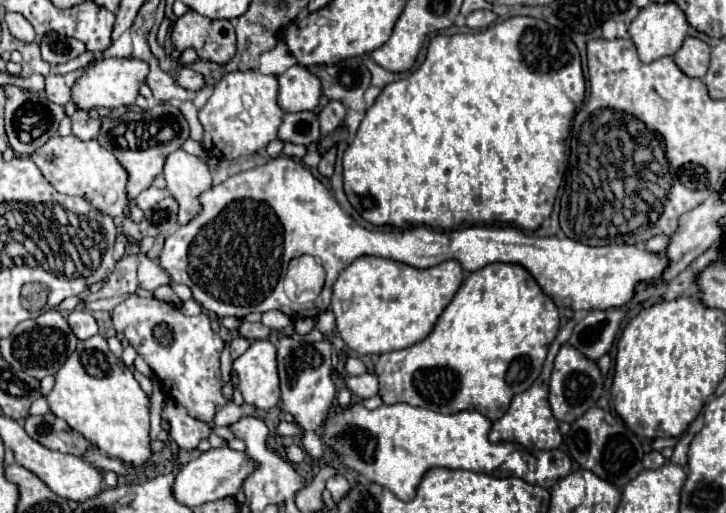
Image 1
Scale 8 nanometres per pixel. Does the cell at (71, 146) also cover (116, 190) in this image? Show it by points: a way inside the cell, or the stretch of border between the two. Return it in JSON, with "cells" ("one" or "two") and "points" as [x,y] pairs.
{"cells":"one","points":[[91,173]]}

